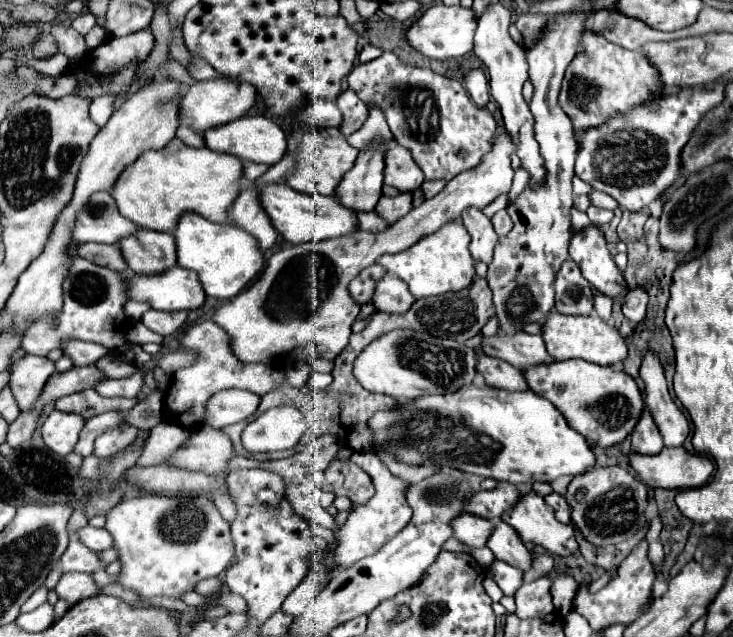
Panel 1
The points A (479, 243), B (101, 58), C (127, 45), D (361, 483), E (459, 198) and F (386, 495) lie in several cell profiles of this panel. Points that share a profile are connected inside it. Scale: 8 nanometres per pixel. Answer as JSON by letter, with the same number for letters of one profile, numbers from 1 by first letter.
{"A":1,"B":2,"C":2,"D":3,"E":4,"F":5}

